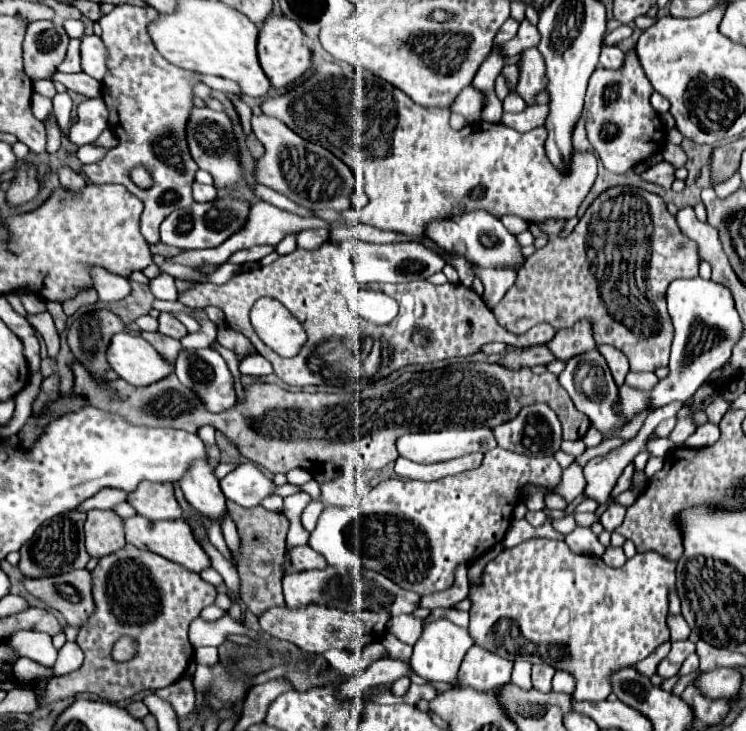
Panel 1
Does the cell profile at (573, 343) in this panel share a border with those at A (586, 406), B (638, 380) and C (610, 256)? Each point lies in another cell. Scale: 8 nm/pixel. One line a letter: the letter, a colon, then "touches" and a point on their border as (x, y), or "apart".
A: touches (579, 353)
B: apart
C: touches (589, 329)

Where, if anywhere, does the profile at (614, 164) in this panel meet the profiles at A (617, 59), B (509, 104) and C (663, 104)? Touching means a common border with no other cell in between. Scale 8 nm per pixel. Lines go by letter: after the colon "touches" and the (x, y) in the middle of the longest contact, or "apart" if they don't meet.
A: touches (614, 70)
B: apart
C: touches (652, 105)

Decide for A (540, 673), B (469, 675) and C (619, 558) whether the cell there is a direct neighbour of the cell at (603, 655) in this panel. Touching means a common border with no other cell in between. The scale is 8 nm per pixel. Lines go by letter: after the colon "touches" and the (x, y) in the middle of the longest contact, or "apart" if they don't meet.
A: touches (545, 664)
B: touches (494, 652)
C: touches (612, 566)

